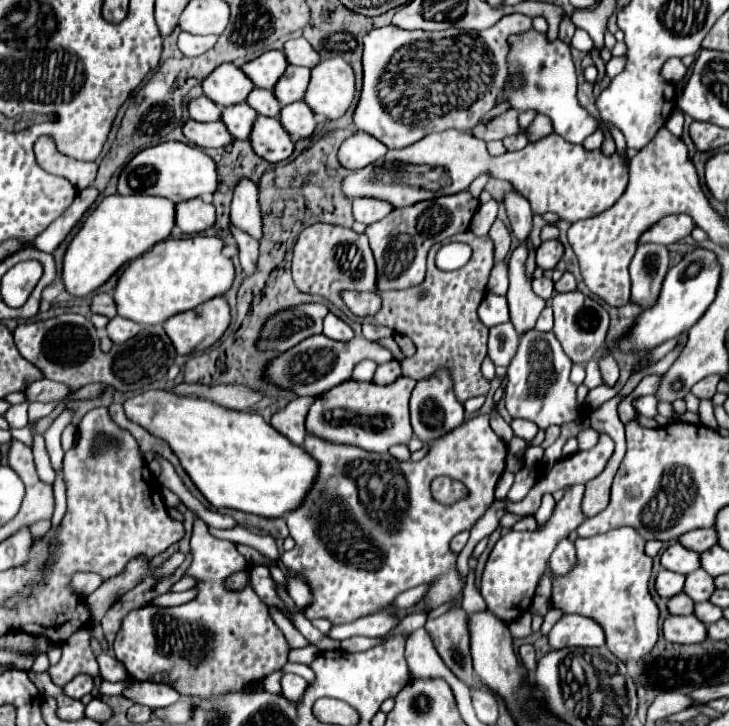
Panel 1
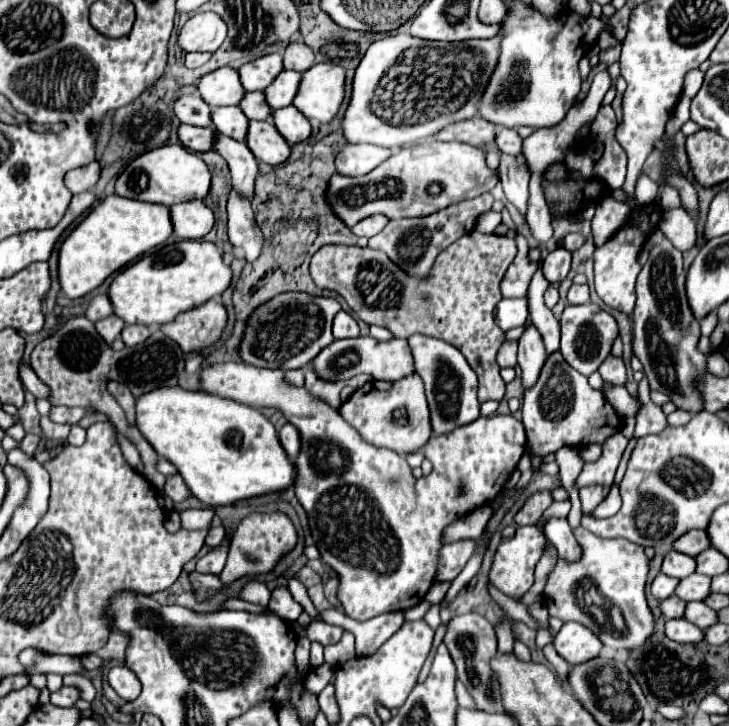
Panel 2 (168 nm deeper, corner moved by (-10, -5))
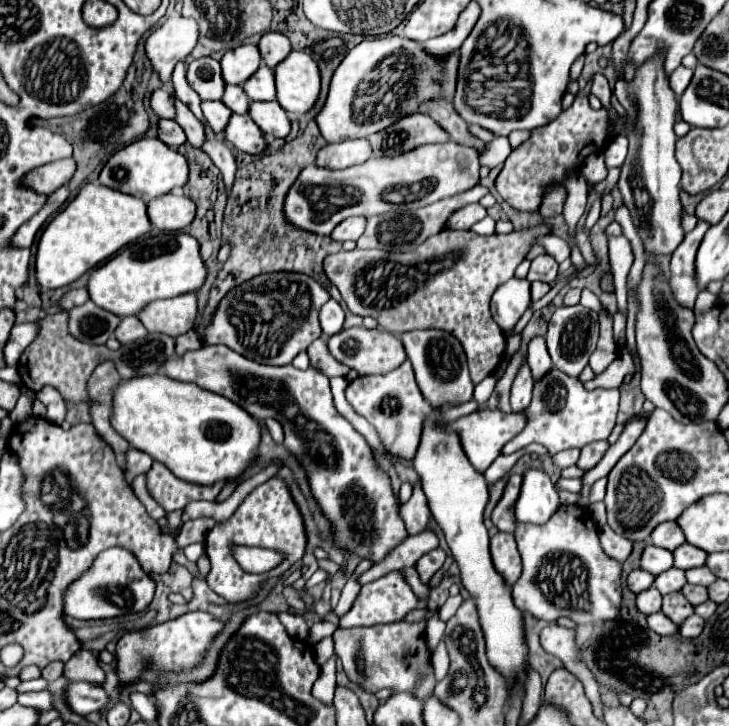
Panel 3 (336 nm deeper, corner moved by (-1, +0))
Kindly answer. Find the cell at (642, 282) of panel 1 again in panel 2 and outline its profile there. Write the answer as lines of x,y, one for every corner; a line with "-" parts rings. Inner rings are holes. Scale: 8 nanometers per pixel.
654,230
650,234
650,242
654,244
654,248
636,280
638,300
632,312
634,356
644,366
644,374
648,378
650,390
668,394
672,402
682,410
700,412
702,402
692,388
692,380
702,370
706,370
706,356
696,348
700,330
694,330
696,320
690,314
686,292
684,292
686,272
682,266
682,252
676,250
660,230

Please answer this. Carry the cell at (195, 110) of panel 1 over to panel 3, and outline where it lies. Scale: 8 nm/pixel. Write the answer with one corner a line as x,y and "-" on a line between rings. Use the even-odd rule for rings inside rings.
155,89
151,95
151,109
155,111
157,117
163,119
175,119
175,107
173,107
173,97
165,89

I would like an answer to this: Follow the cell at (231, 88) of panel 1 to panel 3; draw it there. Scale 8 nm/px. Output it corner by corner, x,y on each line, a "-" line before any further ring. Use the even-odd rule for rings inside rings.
201,57
189,63
187,67
187,81
189,85
199,93
199,97
205,99
221,99
225,81
221,77
219,61
211,57

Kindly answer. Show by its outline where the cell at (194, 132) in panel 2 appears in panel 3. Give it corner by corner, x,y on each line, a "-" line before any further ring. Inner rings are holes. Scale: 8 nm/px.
159,119
159,131
157,137
169,145
169,147
179,147
185,143
185,133
181,131
181,127
177,127
175,121
171,119

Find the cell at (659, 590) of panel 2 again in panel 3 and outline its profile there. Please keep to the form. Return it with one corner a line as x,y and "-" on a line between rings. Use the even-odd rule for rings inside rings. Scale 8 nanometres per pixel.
635,569
635,571
631,571
629,577
627,577
627,587
629,587
633,593
639,593
639,591
649,589
649,587
653,585
653,581
655,581
653,575
645,573
643,569

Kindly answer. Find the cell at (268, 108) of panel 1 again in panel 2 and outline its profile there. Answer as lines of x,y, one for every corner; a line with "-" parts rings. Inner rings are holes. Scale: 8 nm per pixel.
246,92
246,96
240,102
240,108
250,120
270,120
270,116
274,112
266,104
264,92

